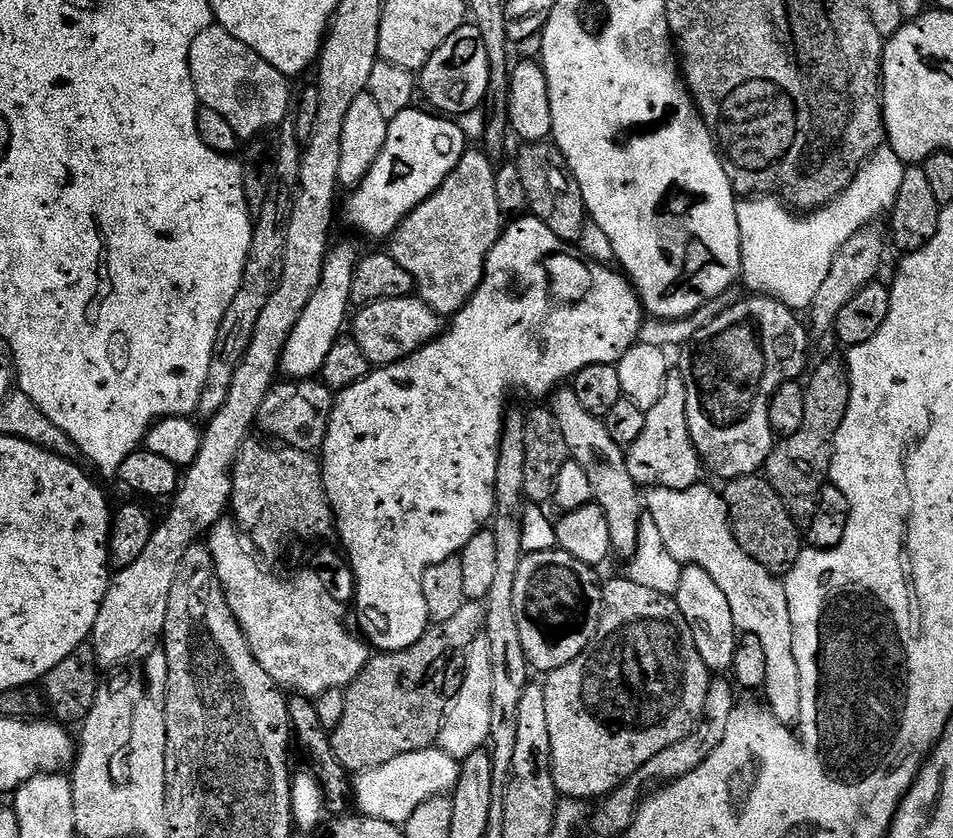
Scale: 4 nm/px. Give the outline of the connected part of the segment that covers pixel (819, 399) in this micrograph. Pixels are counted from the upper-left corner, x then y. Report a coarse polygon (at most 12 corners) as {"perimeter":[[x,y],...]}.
{"perimeter":[[848,370],[806,380],[798,434],[762,469],[793,519],[814,518],[850,402]]}

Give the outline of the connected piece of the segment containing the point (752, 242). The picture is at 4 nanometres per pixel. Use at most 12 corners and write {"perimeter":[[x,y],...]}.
{"perimeter":[[882,147],[807,214],[741,199],[747,291],[811,309],[838,250],[887,217],[904,161]]}

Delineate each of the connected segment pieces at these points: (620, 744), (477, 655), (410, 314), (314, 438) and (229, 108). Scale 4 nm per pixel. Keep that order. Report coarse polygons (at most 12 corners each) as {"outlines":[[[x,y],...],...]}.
{"outlines":[[[603,585],[547,673],[557,793],[595,801],[698,726],[710,673],[675,599]],[[483,634],[464,656],[435,747],[463,762],[488,744],[494,669]],[[415,295],[363,305],[350,335],[372,366],[435,340],[441,317]],[[316,378],[273,384],[255,427],[289,448],[324,447],[334,393]],[[225,28],[194,38],[197,101],[241,141],[289,119],[289,77]]]}

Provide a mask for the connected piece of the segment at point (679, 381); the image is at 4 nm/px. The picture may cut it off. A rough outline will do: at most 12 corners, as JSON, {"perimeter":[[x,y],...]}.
{"perimeter":[[668,375],[627,445],[641,489],[701,483],[683,376]]}

